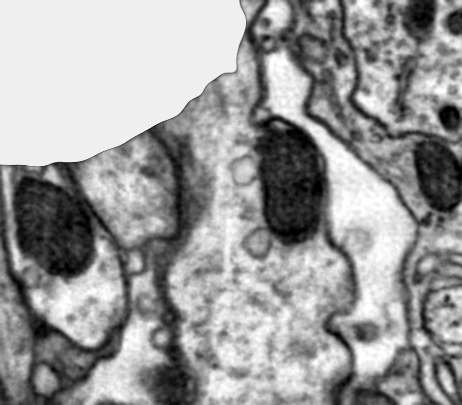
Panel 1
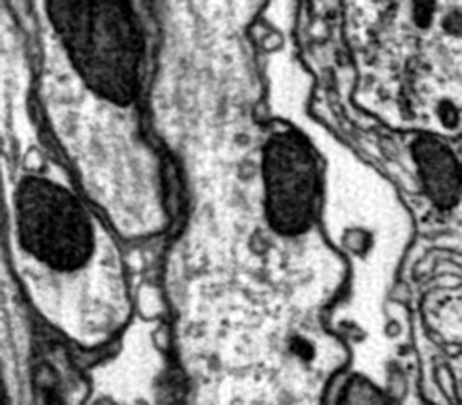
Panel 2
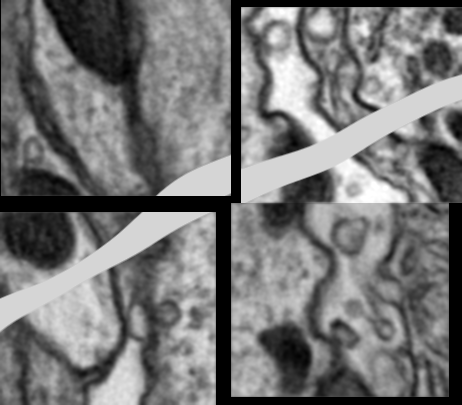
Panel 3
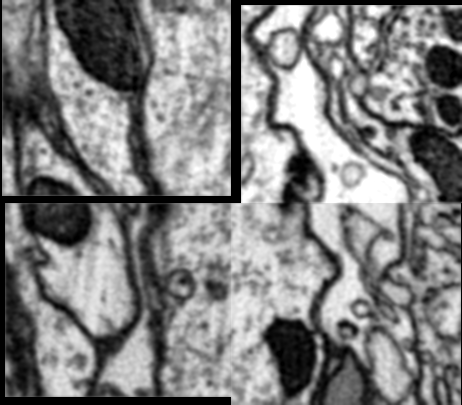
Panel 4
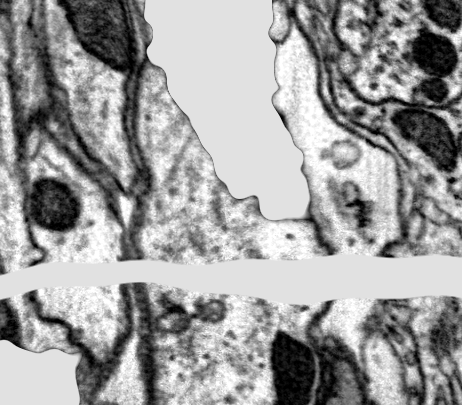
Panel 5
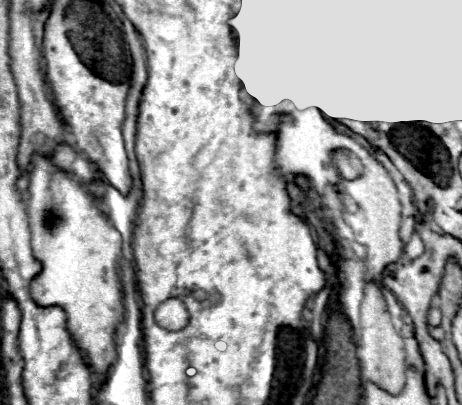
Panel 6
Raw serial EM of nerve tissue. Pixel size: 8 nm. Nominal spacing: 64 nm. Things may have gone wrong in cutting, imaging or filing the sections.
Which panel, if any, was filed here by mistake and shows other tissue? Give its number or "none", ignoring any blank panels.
none

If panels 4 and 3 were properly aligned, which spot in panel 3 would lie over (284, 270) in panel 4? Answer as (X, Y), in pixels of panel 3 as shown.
(276, 270)

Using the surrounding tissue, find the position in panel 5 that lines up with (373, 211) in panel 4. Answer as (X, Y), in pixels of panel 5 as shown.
(374, 192)

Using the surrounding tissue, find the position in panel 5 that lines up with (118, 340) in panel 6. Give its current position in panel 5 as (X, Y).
(118, 346)

